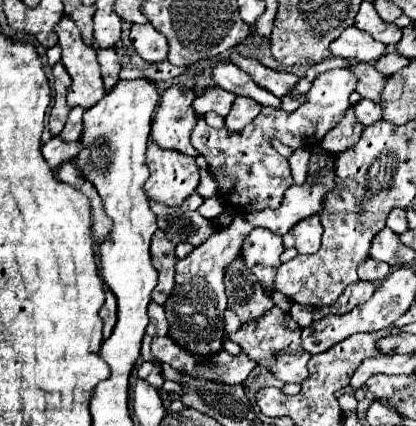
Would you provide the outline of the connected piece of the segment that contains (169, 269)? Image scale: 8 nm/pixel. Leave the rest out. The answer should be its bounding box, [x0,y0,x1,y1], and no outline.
[151,229,179,305]

